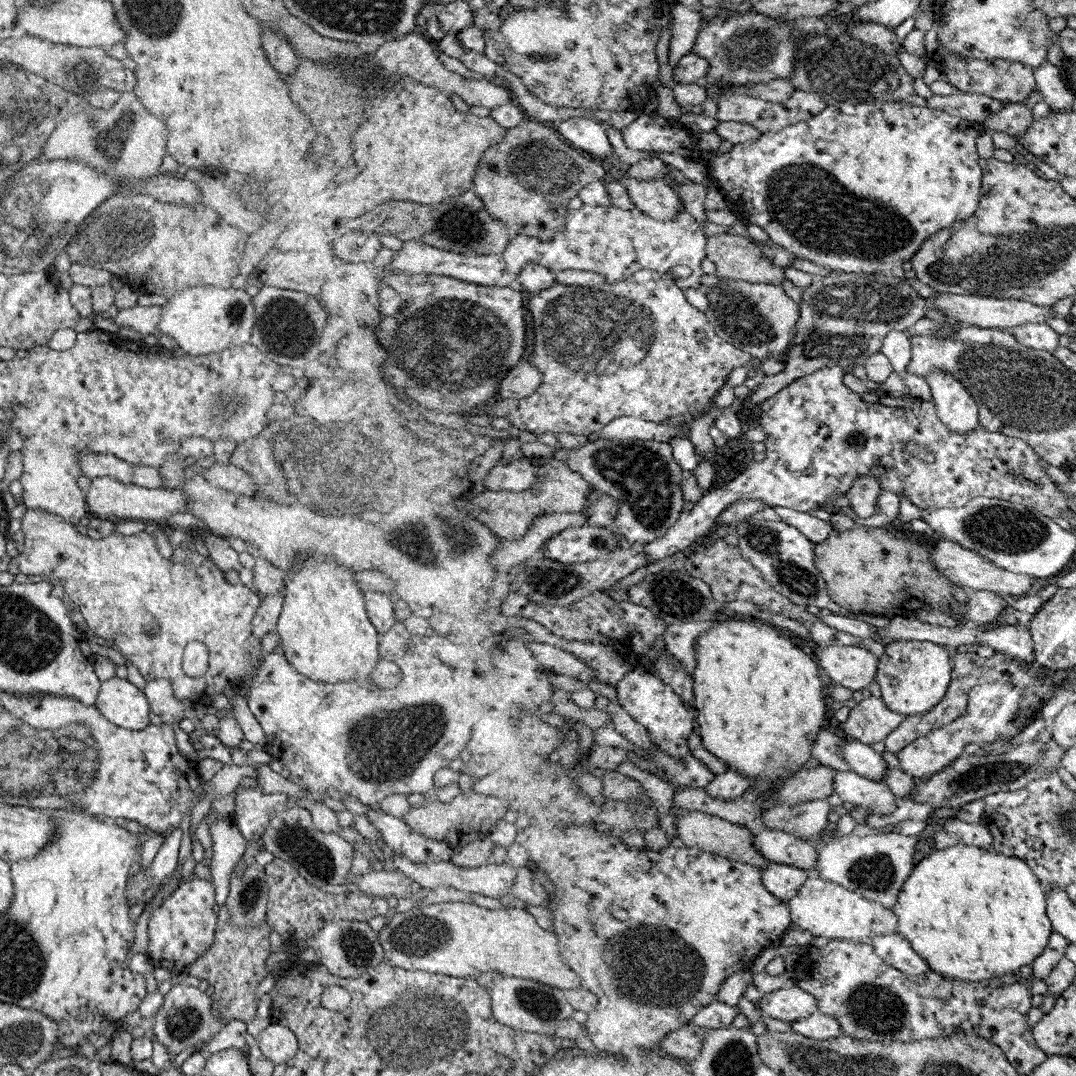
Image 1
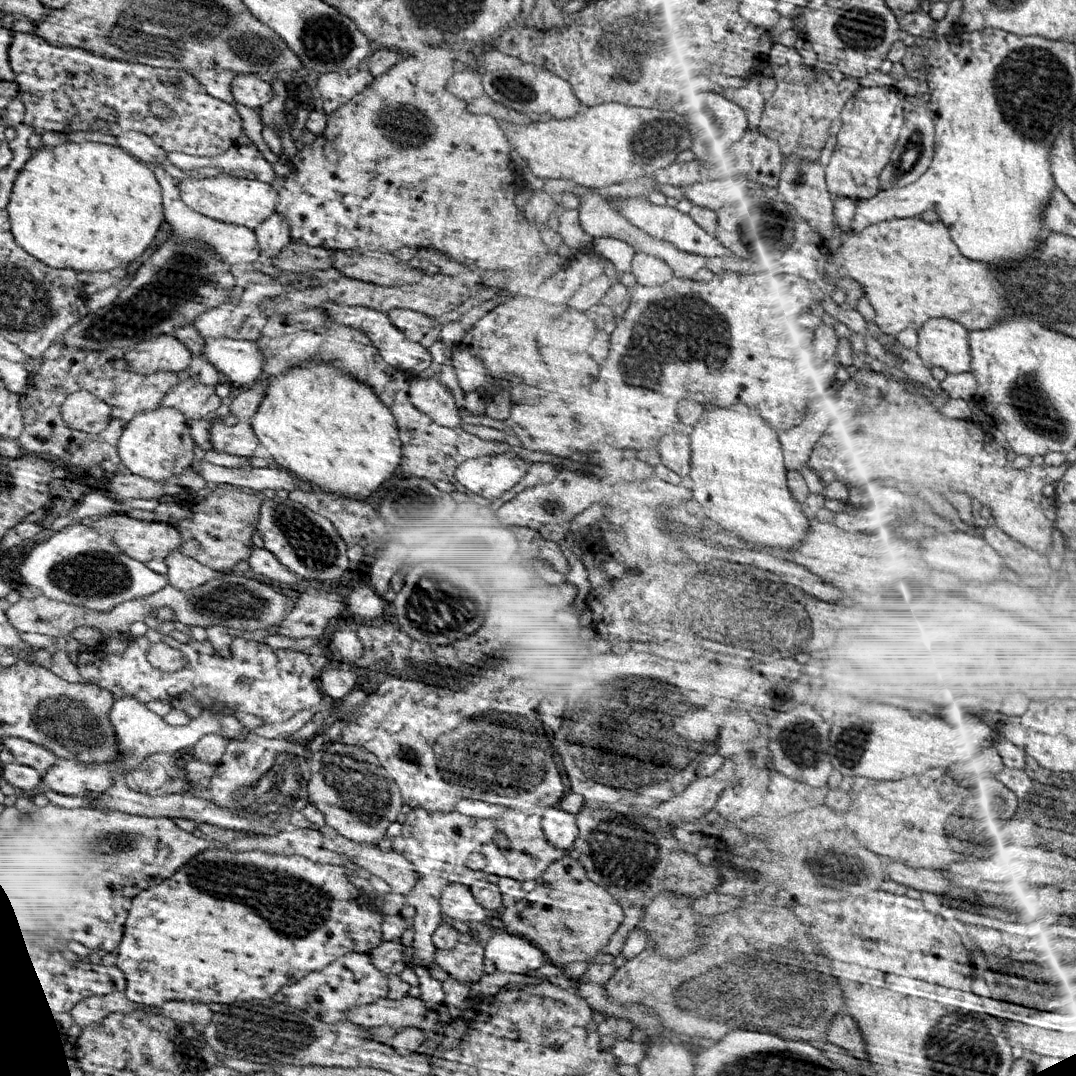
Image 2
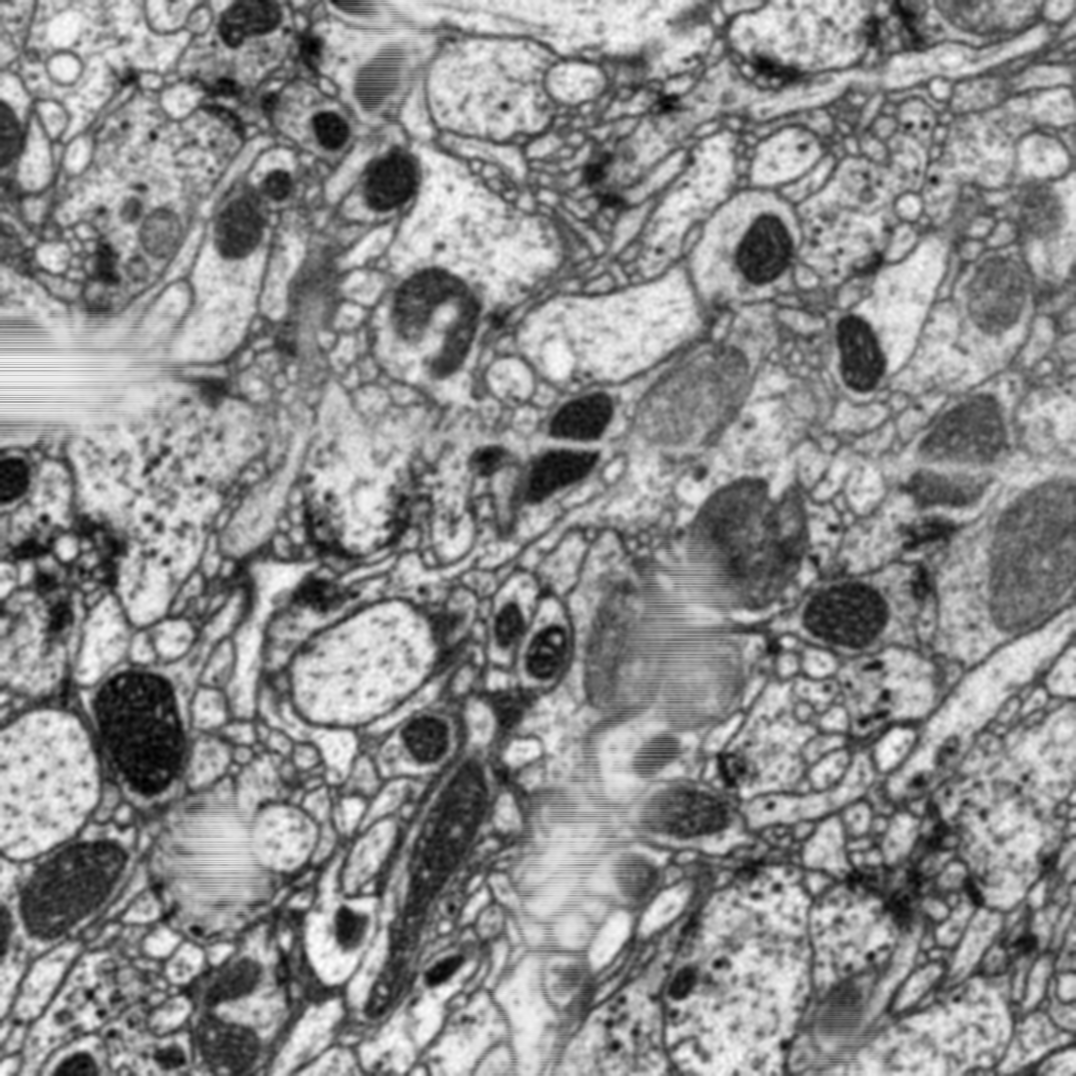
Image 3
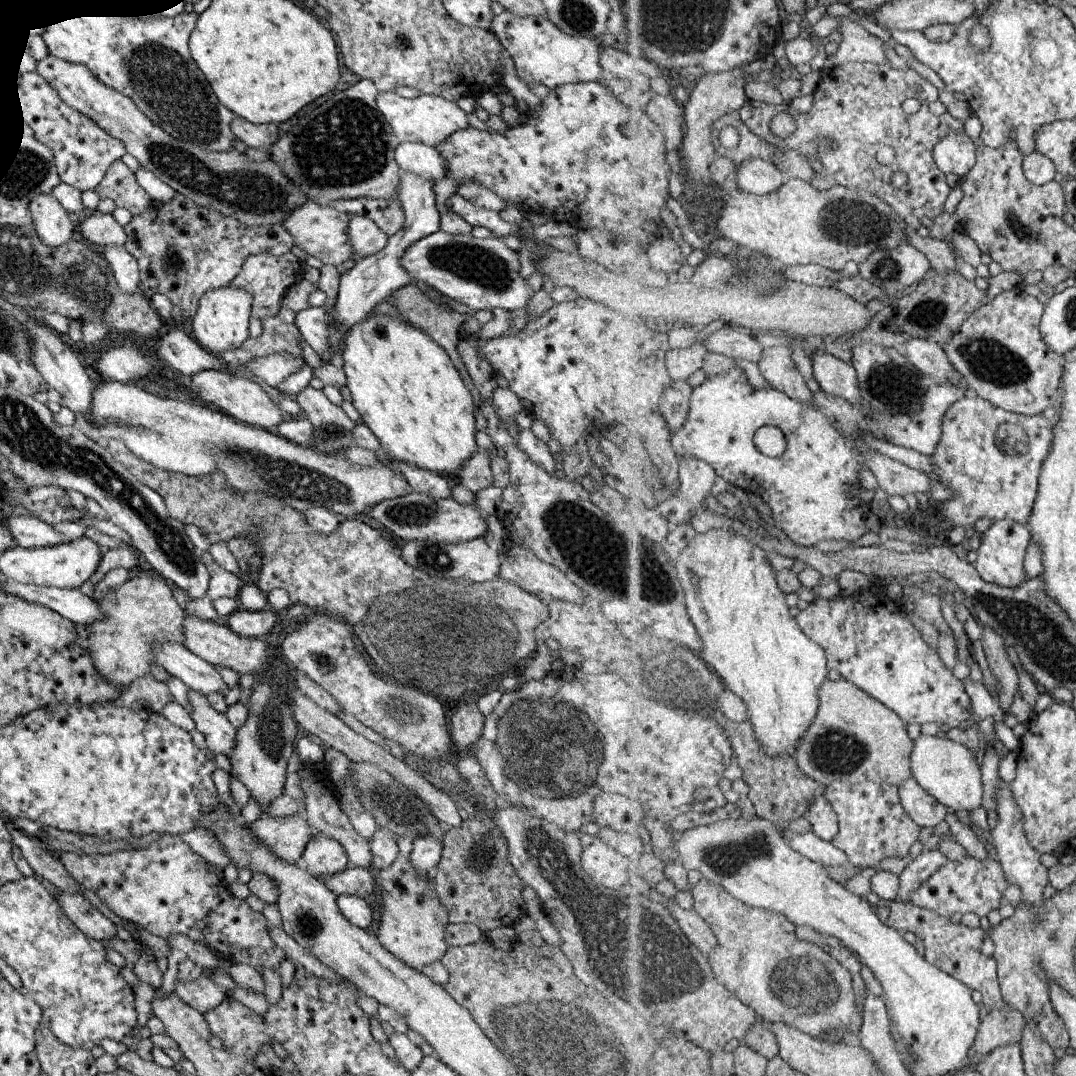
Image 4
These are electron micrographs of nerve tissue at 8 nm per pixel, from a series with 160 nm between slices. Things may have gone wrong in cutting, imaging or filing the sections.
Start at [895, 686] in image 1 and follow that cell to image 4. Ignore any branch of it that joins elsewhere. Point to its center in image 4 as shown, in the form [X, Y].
[221, 324]

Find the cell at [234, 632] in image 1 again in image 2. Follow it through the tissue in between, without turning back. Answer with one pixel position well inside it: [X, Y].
[898, 432]

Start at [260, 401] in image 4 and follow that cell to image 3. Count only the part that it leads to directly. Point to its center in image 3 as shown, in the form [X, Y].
[371, 851]

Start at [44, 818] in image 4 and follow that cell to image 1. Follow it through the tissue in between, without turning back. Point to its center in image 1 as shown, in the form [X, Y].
[856, 187]

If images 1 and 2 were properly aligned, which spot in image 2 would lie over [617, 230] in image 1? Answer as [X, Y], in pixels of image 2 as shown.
[481, 856]

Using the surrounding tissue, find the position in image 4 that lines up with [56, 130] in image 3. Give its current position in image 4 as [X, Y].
[917, 33]

